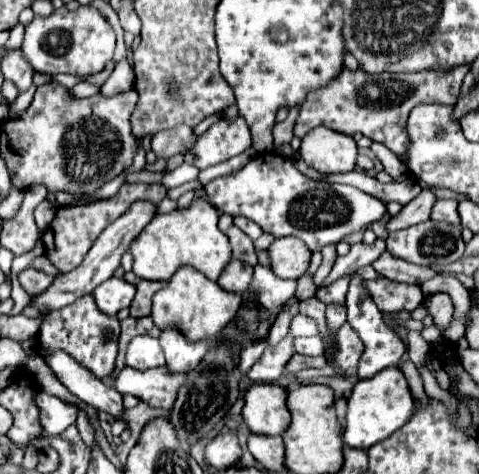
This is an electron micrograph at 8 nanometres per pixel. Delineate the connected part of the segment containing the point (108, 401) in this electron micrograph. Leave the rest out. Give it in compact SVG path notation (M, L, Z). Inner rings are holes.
M56 350L54 354L50 354L50 358L44 360L54 376L82 402L96 410L104 410L116 418L122 416L122 396L116 390L104 386L102 380L94 378L94 374L86 370L86 366L78 366L78 362L74 362L74 358L70 358L62 350Z

